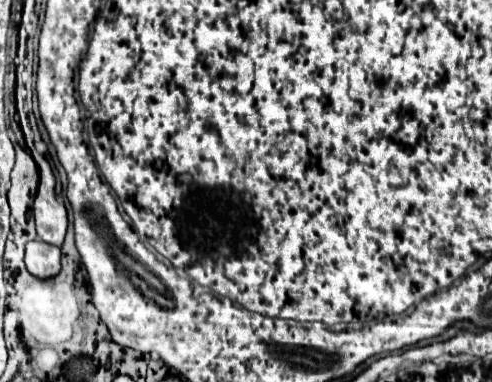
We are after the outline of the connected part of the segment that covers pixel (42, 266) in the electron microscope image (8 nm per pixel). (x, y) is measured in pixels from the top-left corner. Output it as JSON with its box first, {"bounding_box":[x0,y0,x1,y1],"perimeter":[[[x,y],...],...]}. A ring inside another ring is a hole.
{"bounding_box":[25,240,61,280],"perimeter":[[[33,240],[25,250],[25,266],[39,280],[53,278],[61,270],[61,250],[47,242]]]}

